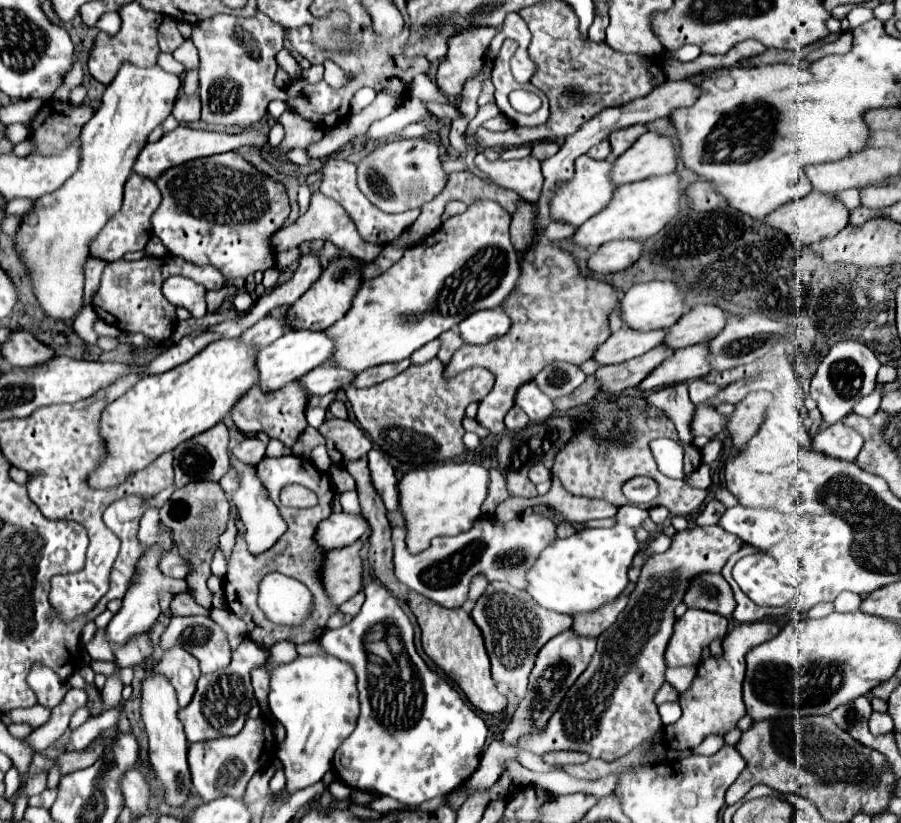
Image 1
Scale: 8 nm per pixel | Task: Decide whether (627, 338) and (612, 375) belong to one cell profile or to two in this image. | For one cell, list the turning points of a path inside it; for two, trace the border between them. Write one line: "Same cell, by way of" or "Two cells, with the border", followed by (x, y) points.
Two cells, with the border (600, 366), (626, 362), (631, 360), (631, 358), (642, 356), (649, 352), (649, 350), (659, 346), (659, 344), (664, 343)

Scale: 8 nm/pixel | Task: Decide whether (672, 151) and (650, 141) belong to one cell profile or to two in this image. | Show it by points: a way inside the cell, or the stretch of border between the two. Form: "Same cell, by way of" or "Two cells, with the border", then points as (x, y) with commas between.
Same cell, by way of (661, 151)

